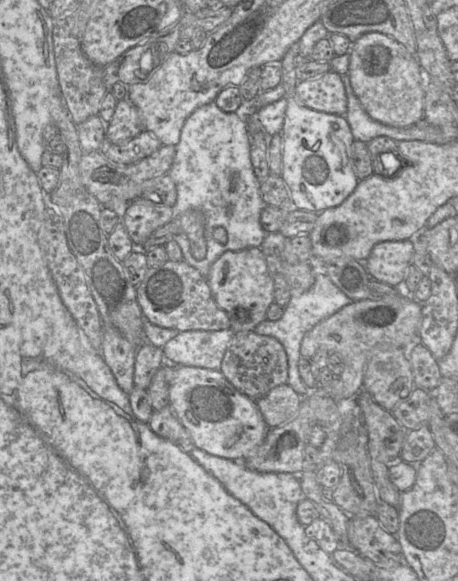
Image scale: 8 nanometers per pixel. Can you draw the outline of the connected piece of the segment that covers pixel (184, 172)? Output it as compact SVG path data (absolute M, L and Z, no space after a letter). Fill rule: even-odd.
M215 101L197 108L181 129L168 172L177 190L176 203L172 206L174 217L187 210L199 210L204 216L206 257L186 262L196 268L206 281L211 265L224 252L260 247L266 236L260 217L267 204L262 198L261 183L251 163L248 117L244 109L241 113L224 112ZM216 227L226 230L226 243L219 243L213 237Z

